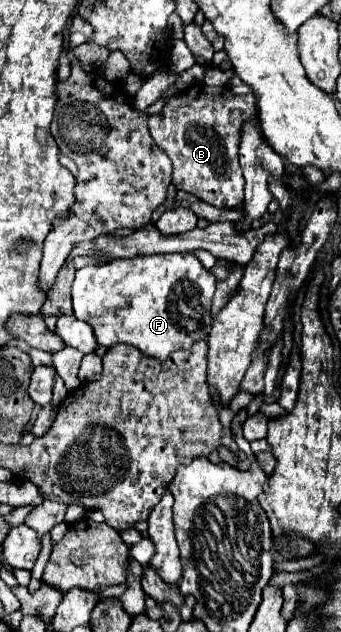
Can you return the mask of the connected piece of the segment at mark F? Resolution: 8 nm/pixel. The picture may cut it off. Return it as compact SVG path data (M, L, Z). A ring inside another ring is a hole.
M193 253L139 255L131 259L113 259L103 265L87 265L77 271L73 281L73 315L89 323L101 345L111 347L127 343L141 353L165 359L169 353L191 347L195 339L205 339L211 329L211 301L217 279L201 265Z

